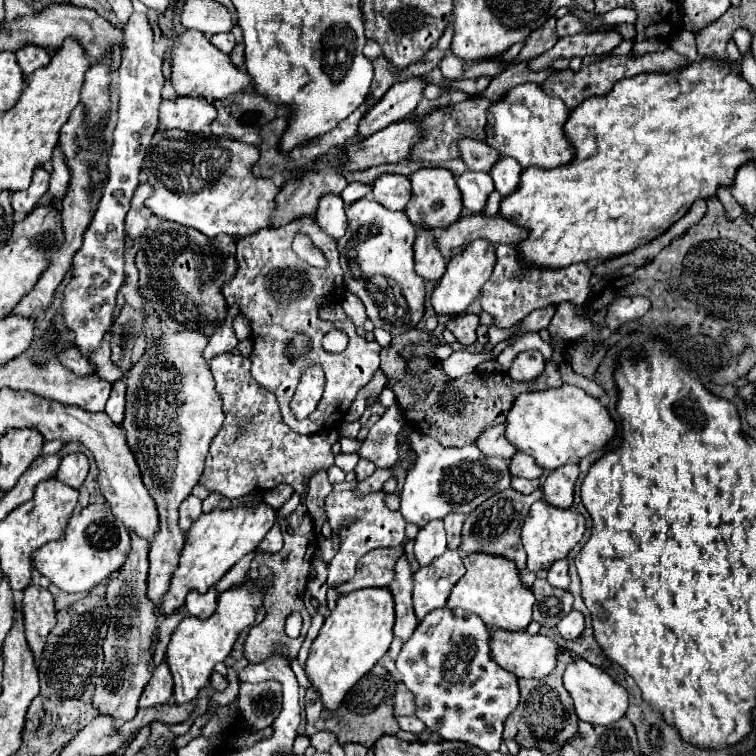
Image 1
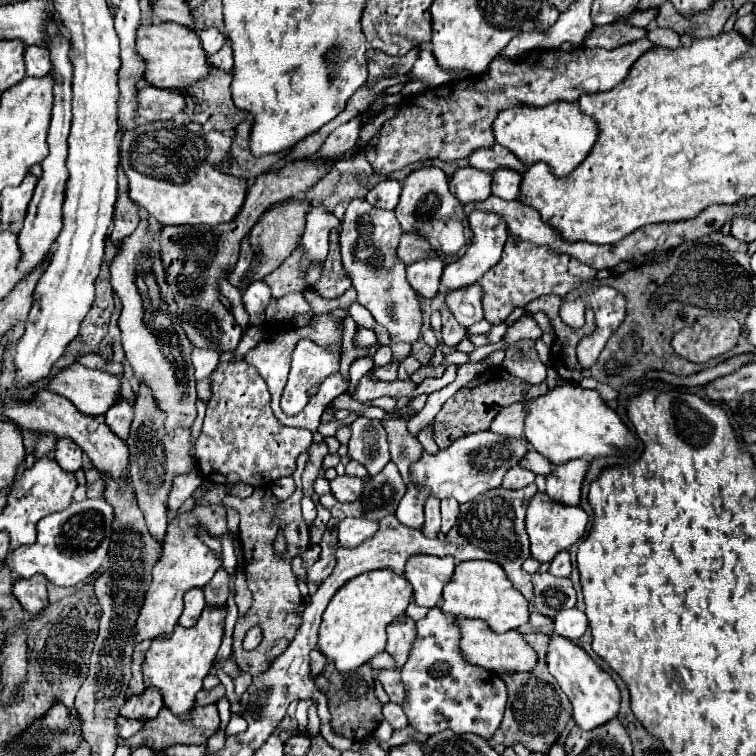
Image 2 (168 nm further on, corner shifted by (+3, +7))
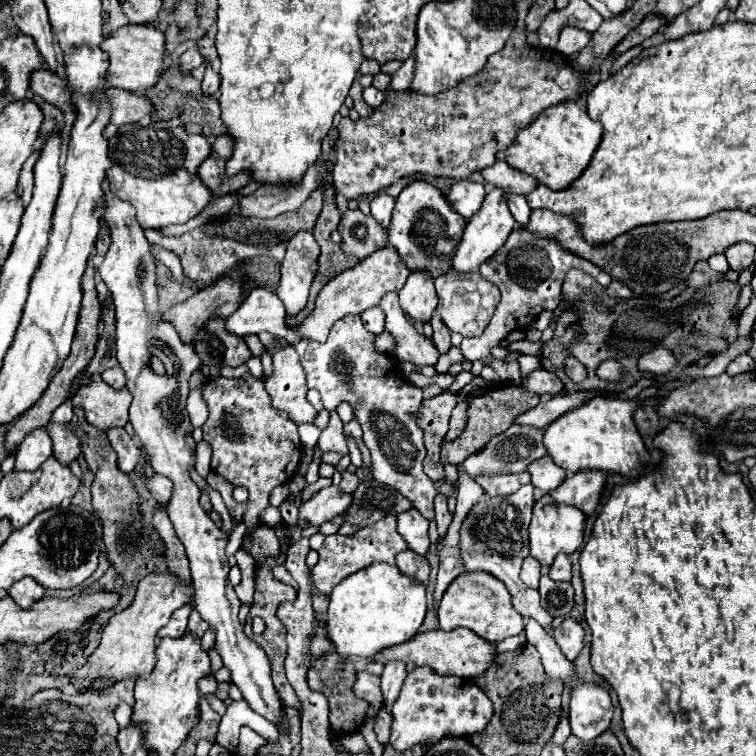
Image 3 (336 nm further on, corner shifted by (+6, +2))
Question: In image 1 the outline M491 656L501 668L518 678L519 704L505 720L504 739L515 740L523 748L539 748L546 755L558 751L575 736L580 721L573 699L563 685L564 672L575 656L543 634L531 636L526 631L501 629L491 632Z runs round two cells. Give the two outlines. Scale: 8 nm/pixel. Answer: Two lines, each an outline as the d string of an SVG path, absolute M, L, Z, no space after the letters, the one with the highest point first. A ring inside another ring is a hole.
M494 629L491 632L491 656L495 663L508 672L513 672L518 679L541 679L554 671L562 646L553 638L543 634L534 636L526 631L511 632L510 630Z
M567 649L560 651L554 671L541 679L518 679L520 691L519 704L511 715L507 716L504 739L515 740L523 748L539 748L543 754L558 751L563 744L577 733L579 718L575 712L574 702L563 685L564 672L575 656Z

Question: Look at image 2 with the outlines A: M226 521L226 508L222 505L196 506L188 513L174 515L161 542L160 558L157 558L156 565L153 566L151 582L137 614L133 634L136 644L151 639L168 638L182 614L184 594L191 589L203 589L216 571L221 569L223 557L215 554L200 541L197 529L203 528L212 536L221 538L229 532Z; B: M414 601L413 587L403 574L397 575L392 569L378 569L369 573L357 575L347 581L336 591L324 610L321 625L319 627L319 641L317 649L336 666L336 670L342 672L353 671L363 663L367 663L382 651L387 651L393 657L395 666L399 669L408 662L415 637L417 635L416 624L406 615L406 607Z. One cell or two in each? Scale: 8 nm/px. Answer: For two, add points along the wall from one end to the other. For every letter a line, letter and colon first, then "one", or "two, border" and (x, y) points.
A: one
B: two, border (407, 618), (390, 624), (386, 628), (385, 650)

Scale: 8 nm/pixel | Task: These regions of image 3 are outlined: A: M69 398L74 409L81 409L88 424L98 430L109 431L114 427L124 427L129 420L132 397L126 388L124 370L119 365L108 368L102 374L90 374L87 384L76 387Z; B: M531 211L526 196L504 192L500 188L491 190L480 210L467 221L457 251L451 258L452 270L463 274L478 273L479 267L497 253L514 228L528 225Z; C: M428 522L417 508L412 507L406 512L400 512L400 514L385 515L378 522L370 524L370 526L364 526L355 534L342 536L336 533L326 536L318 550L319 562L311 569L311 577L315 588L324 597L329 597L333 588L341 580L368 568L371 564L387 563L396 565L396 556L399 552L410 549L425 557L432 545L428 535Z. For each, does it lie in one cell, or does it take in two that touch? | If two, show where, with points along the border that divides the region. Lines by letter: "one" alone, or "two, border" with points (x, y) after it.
A: two, border (100, 374), (102, 379), (111, 386), (116, 388), (125, 387)
B: two, border (504, 192), (502, 198), (517, 225)
C: two, border (396, 515), (396, 529), (409, 548)

